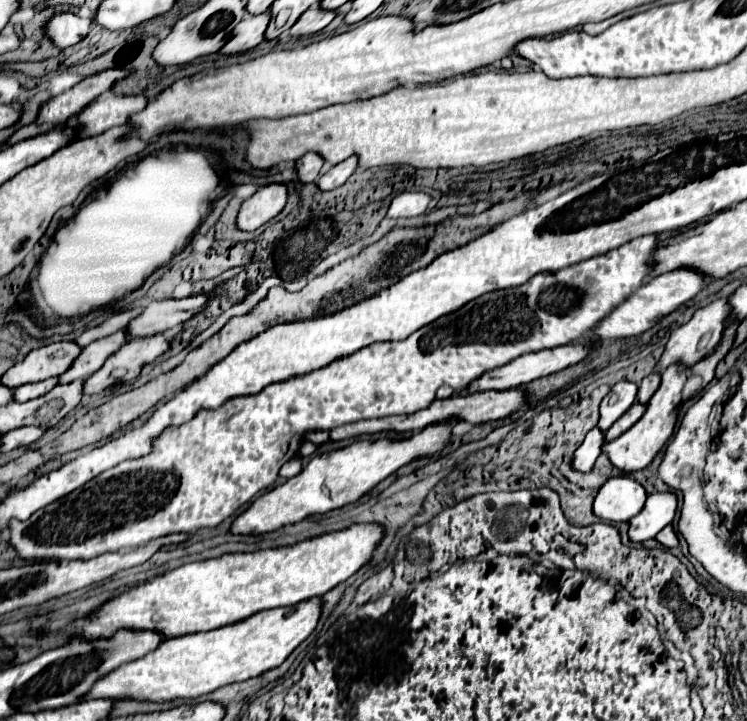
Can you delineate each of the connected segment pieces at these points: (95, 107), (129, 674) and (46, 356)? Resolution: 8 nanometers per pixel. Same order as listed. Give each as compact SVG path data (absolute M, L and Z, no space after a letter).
M112 91L104 93L102 97L98 97L96 101L92 101L92 105L88 105L78 117L76 121L80 123L80 137L90 137L90 135L98 135L104 133L110 127L116 125L124 125L134 113L142 111L146 107L148 99L144 95L124 95L118 97Z
M308 599L292 607L268 609L214 631L192 633L162 641L158 649L140 659L122 663L106 677L98 679L86 699L148 701L166 703L176 699L196 699L224 685L258 677L278 667L314 631L320 617L320 599Z
M60 341L34 349L26 355L24 361L16 363L6 371L6 375L2 377L2 385L16 389L18 385L38 383L48 377L58 377L60 373L70 369L80 351L82 349L74 341Z

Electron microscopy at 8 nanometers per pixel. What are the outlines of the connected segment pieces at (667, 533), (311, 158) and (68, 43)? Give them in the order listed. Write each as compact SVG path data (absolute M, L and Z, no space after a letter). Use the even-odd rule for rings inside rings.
M668 525L666 529L662 529L662 533L658 533L656 541L658 541L658 543L662 543L664 547L668 547L668 549L676 547L676 545L678 545L678 537L676 537L676 533L674 533L672 525Z
M306 153L296 161L296 173L298 173L296 181L302 185L312 183L320 173L320 169L322 169L322 157L316 153Z
M62 13L50 19L48 37L56 43L56 47L66 49L80 43L90 33L92 27L94 27L92 19L82 19L74 13Z

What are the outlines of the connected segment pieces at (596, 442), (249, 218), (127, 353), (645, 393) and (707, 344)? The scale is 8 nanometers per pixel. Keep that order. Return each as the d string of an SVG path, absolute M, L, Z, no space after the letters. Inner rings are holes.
M598 427L590 429L588 435L586 435L586 439L584 439L584 443L582 443L582 445L576 449L576 453L574 453L574 463L572 463L572 467L578 469L578 471L584 471L584 473L590 471L590 469L594 467L598 455L602 453L604 443L606 443L604 433L602 433Z
M272 183L260 187L250 199L246 199L236 217L236 229L256 231L260 225L274 219L286 205L286 185Z
M162 333L142 339L130 339L112 357L108 357L92 377L86 379L84 395L98 395L108 387L130 383L140 375L144 365L156 361L168 349L170 339L166 339Z
M654 371L648 377L644 377L642 383L638 385L638 403L648 403L658 387L660 387L660 373Z
M728 297L716 299L716 301L712 301L712 303L708 303L708 305L700 307L700 309L696 309L694 317L692 317L686 325L682 325L682 327L678 327L678 329L674 329L674 331L670 333L670 339L668 339L668 343L666 343L666 349L664 349L662 359L658 361L656 371L664 371L664 369L666 369L668 365L672 365L672 363L694 365L696 361L700 361L702 357L706 357L706 355L718 345L728 315L730 315Z

